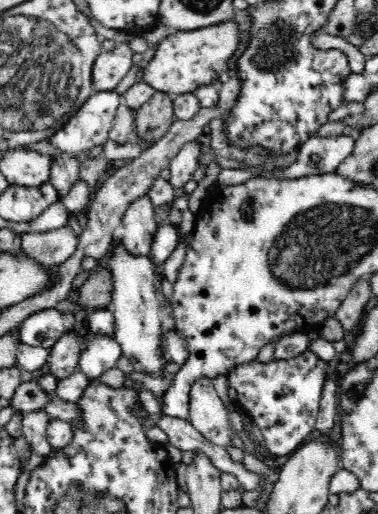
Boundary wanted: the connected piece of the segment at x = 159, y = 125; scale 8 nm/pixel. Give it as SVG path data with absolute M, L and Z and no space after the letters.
M154 92L152 98L135 111L133 142L140 139L142 150L148 149L166 135L172 125L173 98L165 93Z

